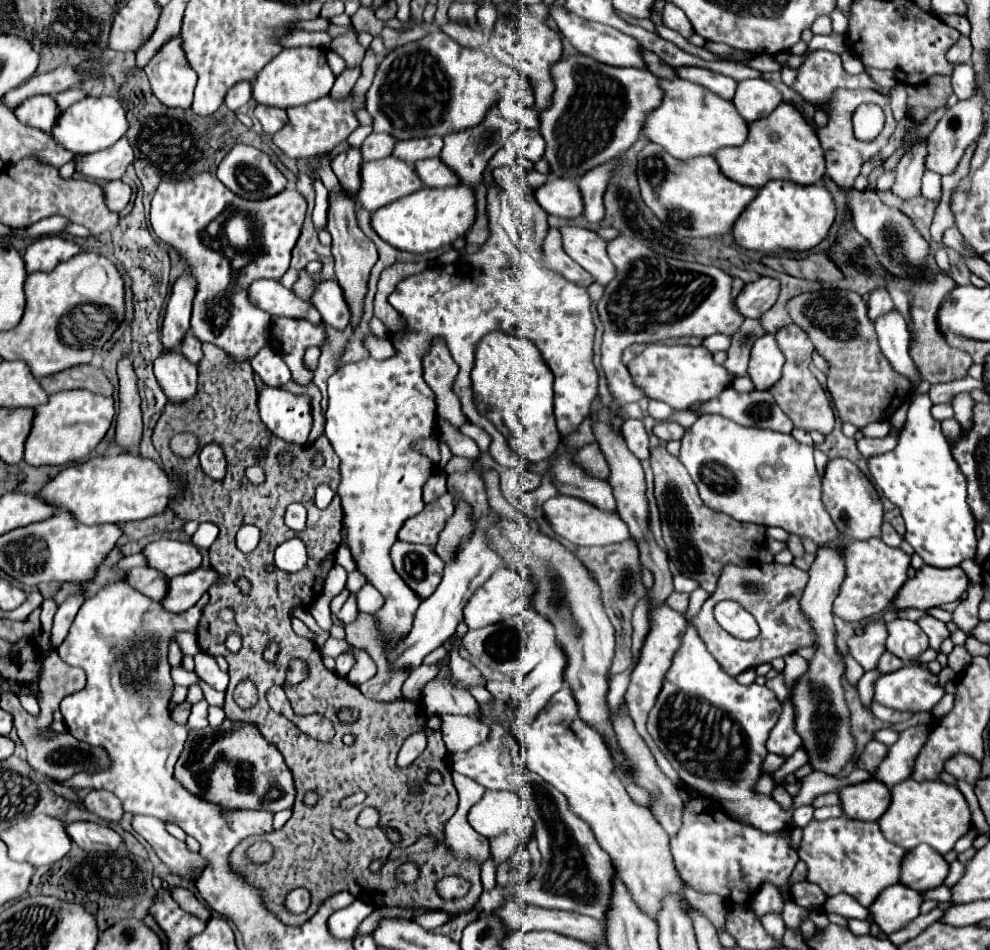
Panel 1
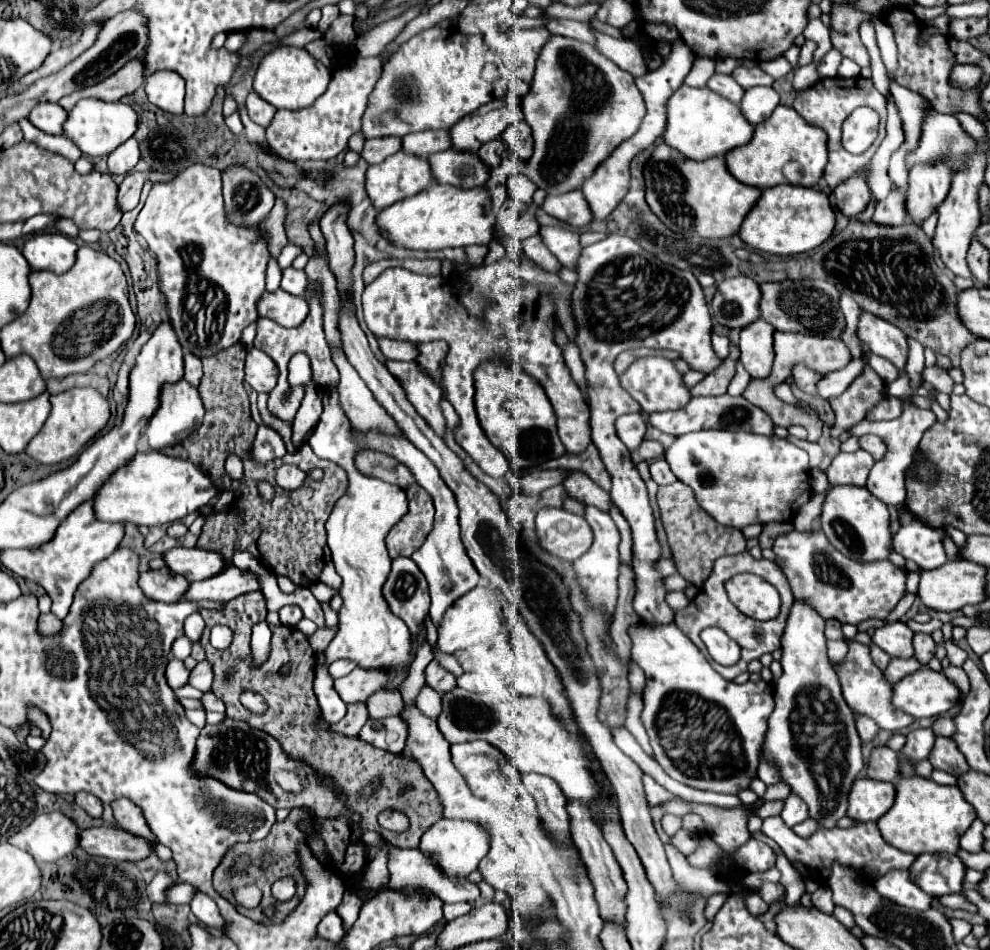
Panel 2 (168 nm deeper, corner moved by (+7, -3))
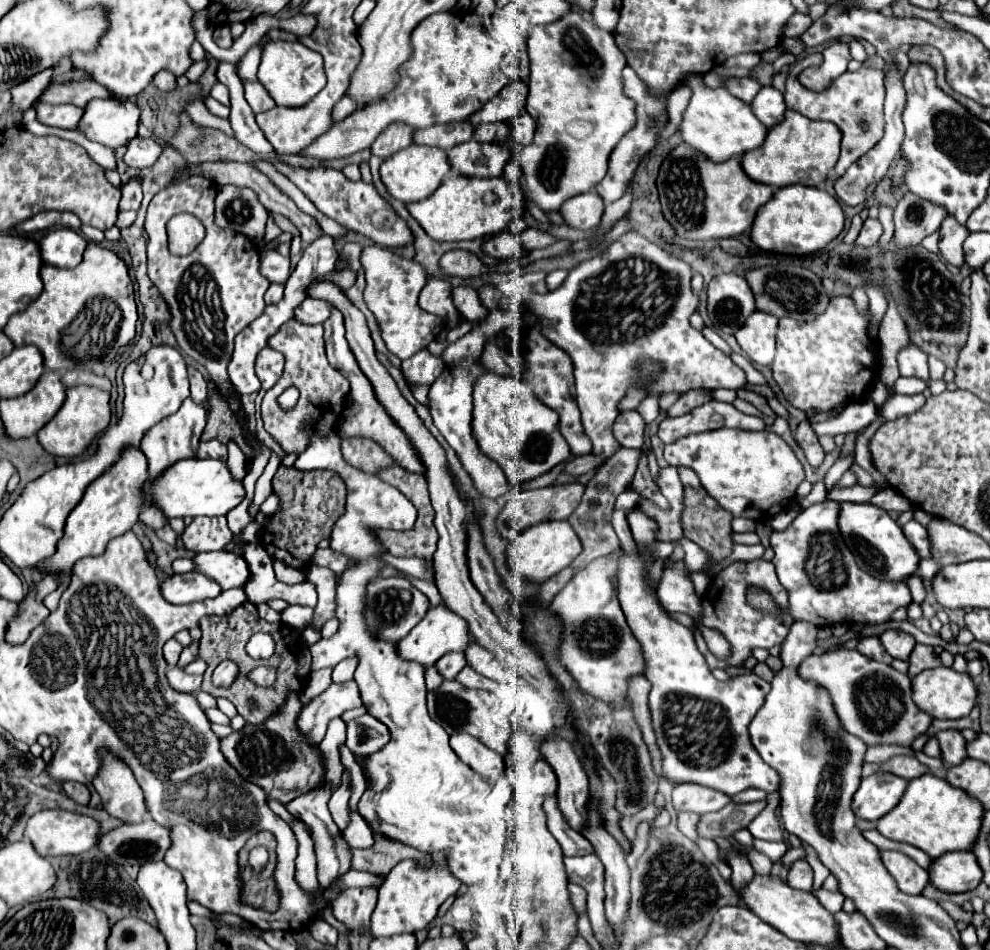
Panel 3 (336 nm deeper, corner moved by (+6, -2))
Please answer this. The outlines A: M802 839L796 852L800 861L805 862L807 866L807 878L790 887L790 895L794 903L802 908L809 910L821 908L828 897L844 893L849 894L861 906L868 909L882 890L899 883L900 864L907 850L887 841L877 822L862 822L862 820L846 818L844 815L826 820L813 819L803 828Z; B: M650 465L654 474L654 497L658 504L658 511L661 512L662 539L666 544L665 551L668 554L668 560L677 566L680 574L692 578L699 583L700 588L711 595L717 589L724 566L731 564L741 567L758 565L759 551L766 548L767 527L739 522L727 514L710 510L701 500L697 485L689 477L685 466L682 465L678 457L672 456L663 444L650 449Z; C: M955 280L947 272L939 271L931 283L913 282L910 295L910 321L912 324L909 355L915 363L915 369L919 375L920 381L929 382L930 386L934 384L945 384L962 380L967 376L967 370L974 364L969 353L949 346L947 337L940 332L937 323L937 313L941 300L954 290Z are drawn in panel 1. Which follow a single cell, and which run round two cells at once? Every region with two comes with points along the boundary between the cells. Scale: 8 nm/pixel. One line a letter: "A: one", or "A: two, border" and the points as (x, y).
A: two, border (806, 880), (815, 883), (828, 896)
B: one
C: one

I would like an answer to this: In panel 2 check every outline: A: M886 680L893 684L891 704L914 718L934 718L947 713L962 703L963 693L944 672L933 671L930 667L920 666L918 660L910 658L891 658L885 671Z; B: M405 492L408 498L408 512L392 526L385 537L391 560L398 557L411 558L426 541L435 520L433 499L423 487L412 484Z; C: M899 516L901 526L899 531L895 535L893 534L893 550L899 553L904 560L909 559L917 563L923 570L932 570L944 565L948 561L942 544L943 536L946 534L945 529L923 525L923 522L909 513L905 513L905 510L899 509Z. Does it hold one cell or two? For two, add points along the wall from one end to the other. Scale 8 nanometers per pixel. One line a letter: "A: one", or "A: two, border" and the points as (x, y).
A: two, border (921, 667), (906, 674), (893, 684)
B: one
C: one

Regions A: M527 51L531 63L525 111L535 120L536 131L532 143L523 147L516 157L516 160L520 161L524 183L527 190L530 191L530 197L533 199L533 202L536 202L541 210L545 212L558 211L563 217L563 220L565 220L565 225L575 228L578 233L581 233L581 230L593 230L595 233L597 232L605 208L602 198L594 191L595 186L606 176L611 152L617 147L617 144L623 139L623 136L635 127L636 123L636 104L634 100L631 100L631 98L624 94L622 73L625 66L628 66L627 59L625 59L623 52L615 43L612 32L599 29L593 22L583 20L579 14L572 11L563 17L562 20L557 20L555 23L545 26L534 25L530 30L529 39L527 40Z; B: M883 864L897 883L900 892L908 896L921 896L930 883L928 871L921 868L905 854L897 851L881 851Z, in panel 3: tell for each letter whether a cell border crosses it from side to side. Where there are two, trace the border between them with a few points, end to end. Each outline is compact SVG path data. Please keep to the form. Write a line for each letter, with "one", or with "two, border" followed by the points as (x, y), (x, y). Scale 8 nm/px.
A: two, border (593, 191), (590, 190), (569, 197), (559, 207), (558, 211)
B: one

